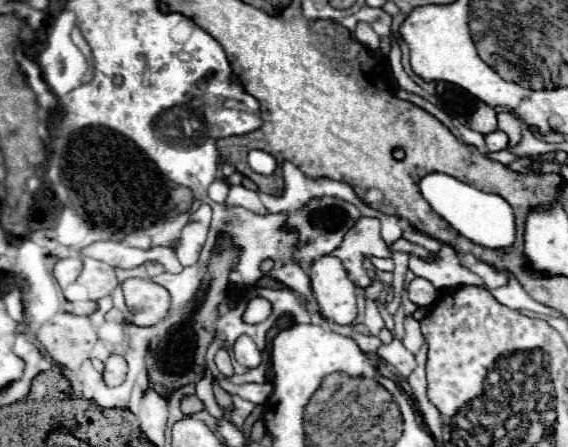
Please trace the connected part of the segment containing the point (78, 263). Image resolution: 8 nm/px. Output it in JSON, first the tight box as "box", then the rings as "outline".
{"box":[54,257,82,287],"outline":[[[68,257],[68,259],[60,259],[54,267],[54,277],[58,279],[58,283],[64,287],[68,285],[72,279],[78,277],[78,273],[82,271],[82,257]]]}

